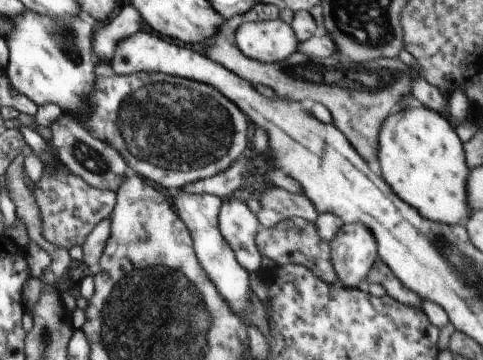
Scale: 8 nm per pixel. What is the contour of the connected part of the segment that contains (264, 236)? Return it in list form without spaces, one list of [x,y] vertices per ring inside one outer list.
[[[300,218],[282,220],[276,222],[273,228],[261,226],[256,237],[257,250],[276,265],[302,264],[327,284],[342,285],[331,260],[331,243],[318,235],[315,222]]]

